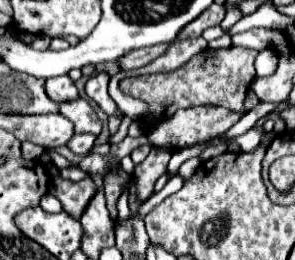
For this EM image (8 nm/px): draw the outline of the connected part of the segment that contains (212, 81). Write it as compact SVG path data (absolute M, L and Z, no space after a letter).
M207 48L193 56L185 66L177 68L175 72L163 72L163 74L149 74L149 76L133 76L127 80L121 80L121 90L125 94L131 94L135 98L141 98L151 108L151 120L159 122L171 116L179 108L189 106L225 106L229 110L241 112L245 94L251 86L253 74L253 62L257 52L255 50L239 50L239 48L225 48L225 50L213 50Z

